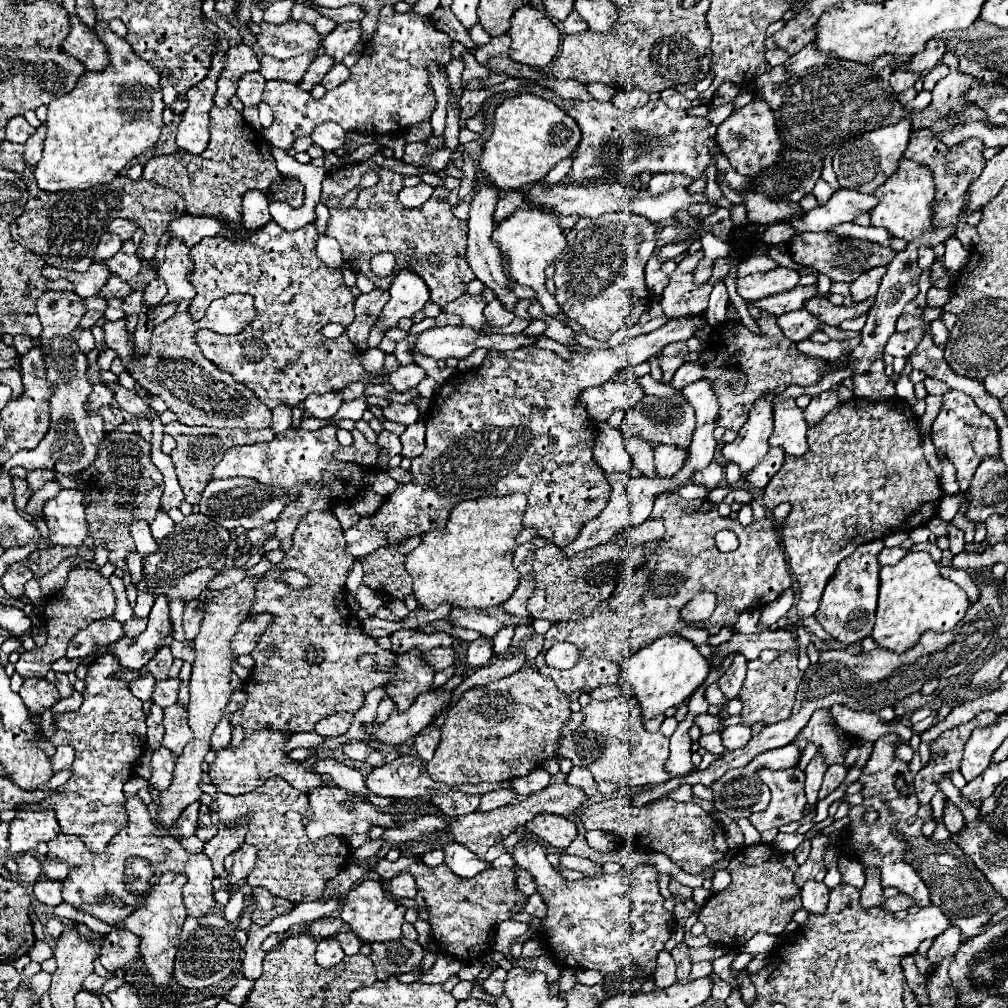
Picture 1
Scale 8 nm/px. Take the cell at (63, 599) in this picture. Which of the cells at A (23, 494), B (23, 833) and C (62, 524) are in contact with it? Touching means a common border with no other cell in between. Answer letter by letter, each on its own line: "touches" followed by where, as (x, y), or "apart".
A: apart
B: apart
C: apart

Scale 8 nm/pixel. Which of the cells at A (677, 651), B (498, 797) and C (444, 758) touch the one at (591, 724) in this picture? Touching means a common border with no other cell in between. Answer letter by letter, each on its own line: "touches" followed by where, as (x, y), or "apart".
A: touches (638, 704)
B: apart
C: touches (558, 746)

